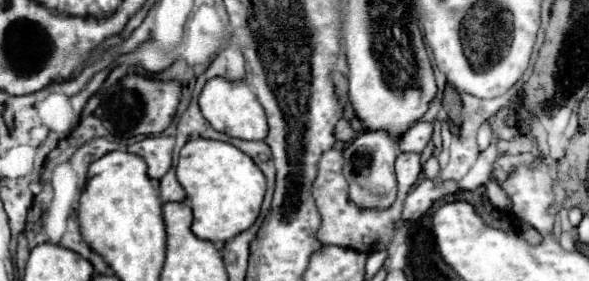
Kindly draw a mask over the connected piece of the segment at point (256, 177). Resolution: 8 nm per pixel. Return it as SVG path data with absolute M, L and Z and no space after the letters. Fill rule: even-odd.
M189 139L179 153L177 179L187 191L193 209L193 233L207 241L227 241L237 233L249 229L263 203L265 175L249 155L231 143L213 139Z

